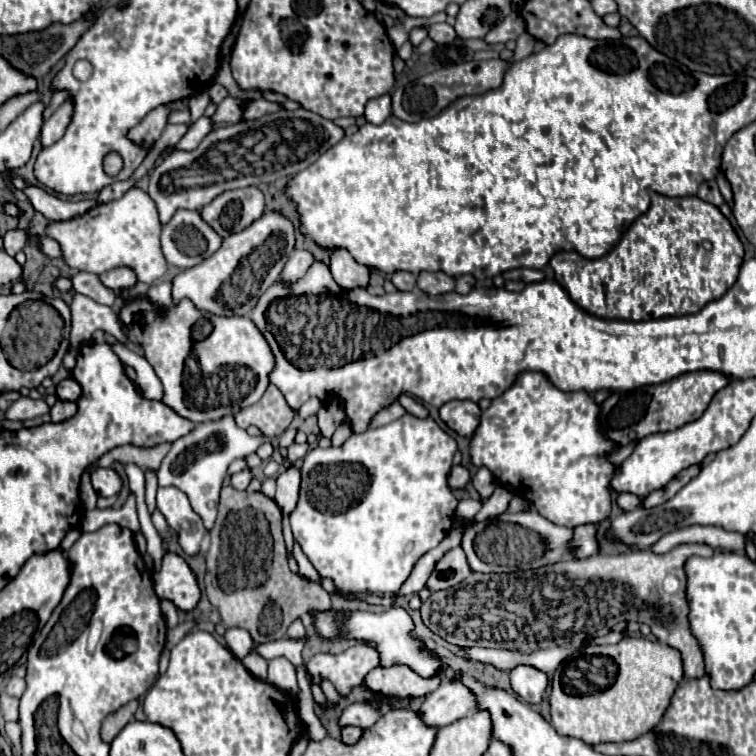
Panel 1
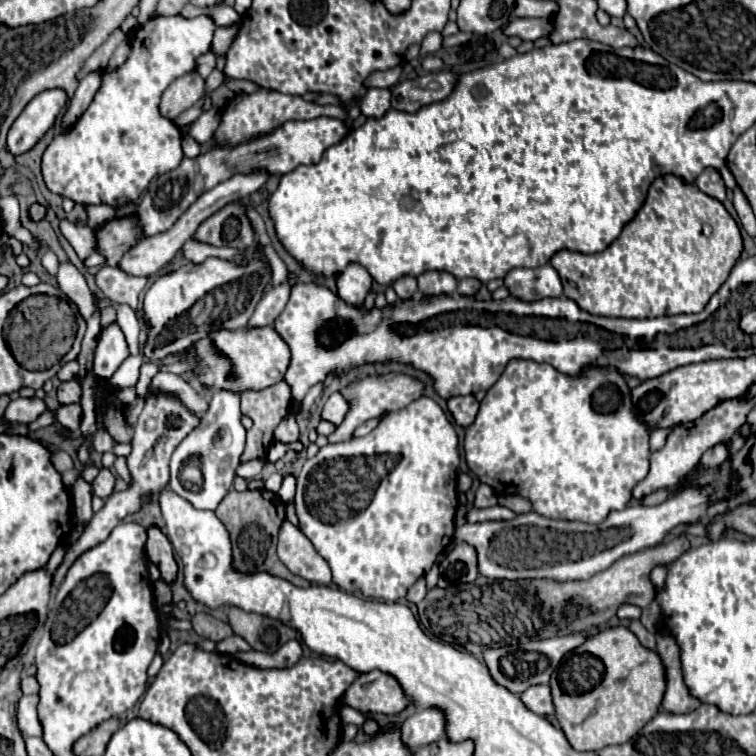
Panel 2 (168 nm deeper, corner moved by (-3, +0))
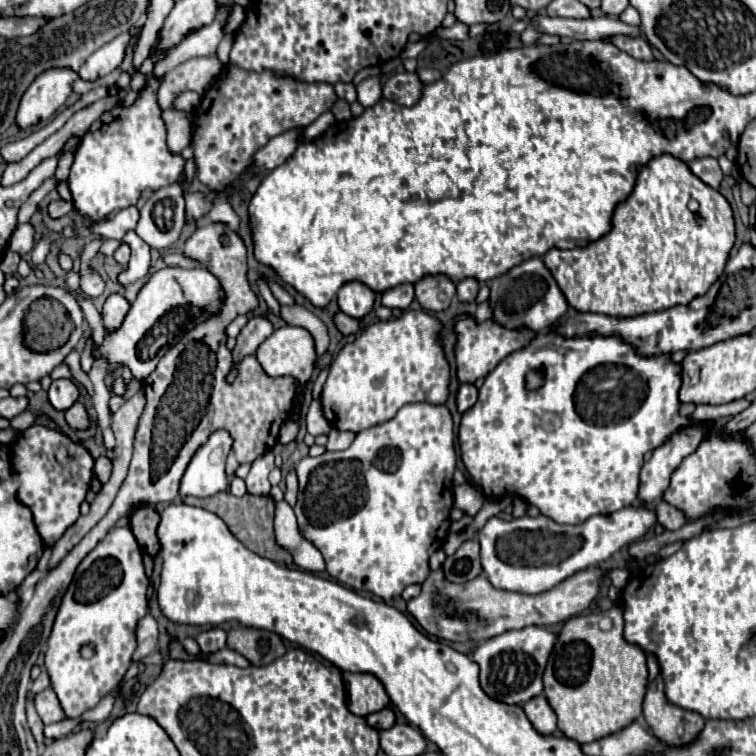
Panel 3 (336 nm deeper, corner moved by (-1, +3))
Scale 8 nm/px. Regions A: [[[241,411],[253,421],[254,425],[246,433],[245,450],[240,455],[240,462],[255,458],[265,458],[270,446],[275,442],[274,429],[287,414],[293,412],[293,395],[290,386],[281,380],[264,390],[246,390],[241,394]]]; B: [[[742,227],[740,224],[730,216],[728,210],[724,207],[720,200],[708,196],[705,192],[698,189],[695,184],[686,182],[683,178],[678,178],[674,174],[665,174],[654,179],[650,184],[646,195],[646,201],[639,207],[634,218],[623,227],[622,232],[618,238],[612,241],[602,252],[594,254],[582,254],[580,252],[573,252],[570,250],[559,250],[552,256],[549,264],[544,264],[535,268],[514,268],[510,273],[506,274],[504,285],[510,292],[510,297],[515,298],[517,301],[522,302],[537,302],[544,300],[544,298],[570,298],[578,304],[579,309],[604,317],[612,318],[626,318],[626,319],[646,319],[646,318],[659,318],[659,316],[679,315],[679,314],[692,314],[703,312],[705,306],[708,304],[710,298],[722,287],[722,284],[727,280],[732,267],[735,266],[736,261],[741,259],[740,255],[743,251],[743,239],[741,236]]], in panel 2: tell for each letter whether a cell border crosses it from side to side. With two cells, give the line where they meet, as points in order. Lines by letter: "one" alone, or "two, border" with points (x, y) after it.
A: one
B: two, border (549, 264), (557, 273), (563, 295)

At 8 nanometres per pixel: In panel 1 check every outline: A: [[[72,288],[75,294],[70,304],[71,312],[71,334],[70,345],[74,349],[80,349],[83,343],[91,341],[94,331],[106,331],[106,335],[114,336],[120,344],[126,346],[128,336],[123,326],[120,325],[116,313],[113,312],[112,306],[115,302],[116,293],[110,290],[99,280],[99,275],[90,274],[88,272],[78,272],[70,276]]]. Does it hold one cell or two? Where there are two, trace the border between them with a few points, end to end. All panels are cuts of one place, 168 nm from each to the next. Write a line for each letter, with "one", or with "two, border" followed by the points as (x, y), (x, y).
A: two, border (75, 293), (87, 295), (99, 303), (110, 307)

